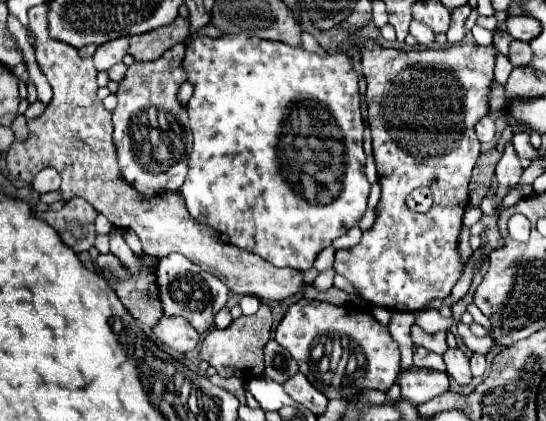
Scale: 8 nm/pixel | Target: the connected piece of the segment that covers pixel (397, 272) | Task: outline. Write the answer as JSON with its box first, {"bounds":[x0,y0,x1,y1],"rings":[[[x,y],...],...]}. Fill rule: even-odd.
{"bounds":[333,39,497,311],"rings":[[[361,39],[357,43],[357,51],[359,51],[359,59],[361,59],[361,67],[363,67],[363,77],[367,79],[367,103],[369,103],[369,127],[371,127],[371,137],[373,137],[373,155],[375,155],[375,165],[377,165],[377,175],[379,175],[379,185],[381,185],[381,199],[377,205],[377,219],[373,223],[373,227],[369,231],[363,233],[359,245],[351,247],[351,249],[343,249],[335,253],[335,263],[333,269],[343,275],[353,287],[355,291],[371,305],[379,305],[385,309],[397,309],[397,311],[419,311],[425,309],[425,305],[435,299],[441,297],[445,299],[451,289],[455,287],[455,283],[459,281],[461,273],[463,273],[463,263],[461,263],[461,255],[459,255],[459,233],[463,227],[463,213],[467,207],[467,185],[471,179],[471,171],[475,167],[475,161],[479,157],[479,139],[475,137],[475,121],[479,121],[487,111],[489,111],[489,91],[491,91],[491,81],[493,81],[493,65],[495,65],[495,53],[497,49],[493,45],[489,47],[469,47],[469,45],[459,45],[459,47],[447,47],[447,49],[411,49],[411,51],[401,51],[401,49],[387,49],[381,47],[375,39]],[[421,185],[427,185],[433,193],[433,205],[427,213],[413,213],[407,205],[405,199],[411,193],[411,189],[417,189]]]}

